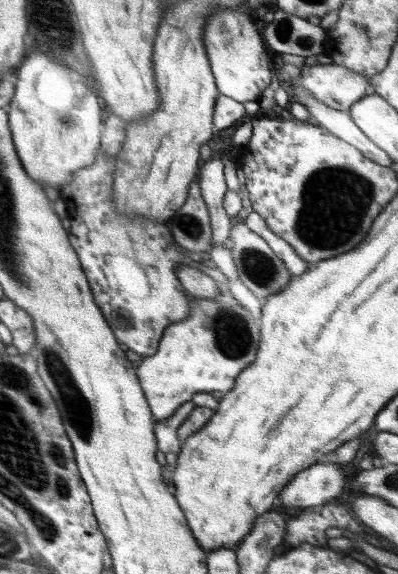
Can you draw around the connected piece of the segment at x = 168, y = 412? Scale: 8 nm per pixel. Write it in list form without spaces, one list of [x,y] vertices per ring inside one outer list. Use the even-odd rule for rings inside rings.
[[[219,283],[219,289],[219,296],[215,300],[193,299],[189,314],[164,330],[157,352],[136,364],[137,378],[157,421],[171,416],[181,404],[191,401],[195,393],[206,392],[217,396],[228,393],[235,384],[236,376],[255,360],[260,343],[259,322],[231,296],[225,284]]]

